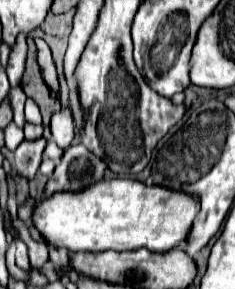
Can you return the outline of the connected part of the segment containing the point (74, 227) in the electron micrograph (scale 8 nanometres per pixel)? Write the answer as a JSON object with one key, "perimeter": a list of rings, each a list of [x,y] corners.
{"perimeter":[[[110,179],[110,181],[100,181],[88,187],[88,191],[84,193],[76,193],[76,195],[62,193],[62,195],[52,195],[48,199],[42,199],[34,211],[32,223],[48,243],[66,251],[100,253],[100,251],[110,251],[110,249],[136,251],[140,247],[146,247],[152,253],[168,253],[186,243],[192,231],[192,223],[198,217],[198,211],[200,211],[198,195],[174,191],[162,185],[146,185],[136,179]]]}

